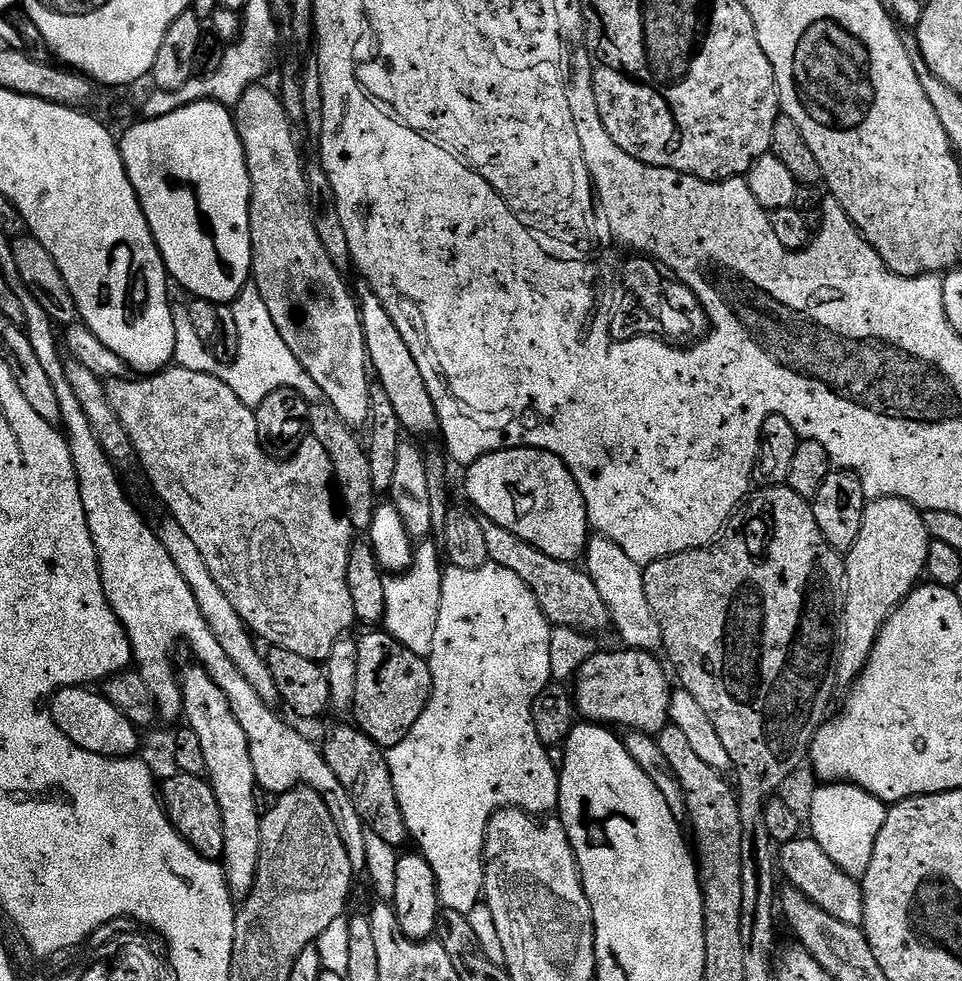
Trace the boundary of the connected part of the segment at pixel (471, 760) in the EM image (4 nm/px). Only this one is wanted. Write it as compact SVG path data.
M424 542L415 549L412 565L404 572L389 575L384 581L386 586L386 614L384 615L383 631L388 632L406 650L414 650L414 654L427 659L430 666L430 678L432 679L432 693L426 710L422 710L422 718L414 722L410 734L398 742L398 746L387 749L388 765L390 766L390 778L394 778L394 794L398 798L398 806L402 806L402 818L406 818L406 826L411 843L430 862L430 870L434 870L434 878L438 886L438 895L444 908L454 910L458 914L468 916L470 910L474 910L476 904L481 903L484 895L484 843L486 842L486 830L490 818L495 812L501 812L504 808L520 808L523 812L533 814L552 814L560 807L560 773L557 771L548 757L548 748L538 738L535 723L532 721L535 699L542 694L543 690L552 680L550 670L550 634L553 625L544 617L544 612L538 606L530 586L514 574L514 570L506 570L502 566L491 562L483 564L474 570L462 570L451 566L445 567L445 572L440 569L442 564L442 552L432 542Z

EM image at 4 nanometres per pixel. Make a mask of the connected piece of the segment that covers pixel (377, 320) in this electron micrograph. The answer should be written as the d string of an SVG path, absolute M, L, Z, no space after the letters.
M363 282L357 284L354 292L360 305L360 321L364 327L364 341L370 368L375 379L386 390L386 395L389 396L390 403L400 419L401 429L408 431L409 428L420 436L428 436L431 432L439 433L440 419L434 402L426 390L422 370L418 370L418 362L414 362L414 354L410 354L410 346L406 346L398 326L394 326L394 318L386 314L386 306L382 306L382 298L378 298L378 294L372 292L369 284Z

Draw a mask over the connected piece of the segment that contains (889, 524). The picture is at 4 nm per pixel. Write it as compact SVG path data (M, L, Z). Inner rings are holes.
M882 498L868 500L865 503L862 530L858 530L858 538L854 546L848 549L844 564L846 595L842 605L842 627L838 632L836 654L836 675L841 681L852 682L860 675L862 669L868 664L870 654L874 650L874 642L882 626L890 618L892 611L911 594L913 588L921 583L925 575L924 567L929 539L924 512L910 502L902 498Z

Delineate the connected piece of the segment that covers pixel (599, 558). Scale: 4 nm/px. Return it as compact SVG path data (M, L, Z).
M596 534L589 539L587 549L582 557L583 567L588 577L598 586L598 594L602 594L602 602L606 602L606 610L612 615L611 627L616 628L625 649L643 650L653 654L663 649L662 626L658 626L658 618L654 618L654 610L650 610L650 602L646 602L646 586L644 585L644 568L634 562L634 558L622 551L618 542L610 542L610 538Z

